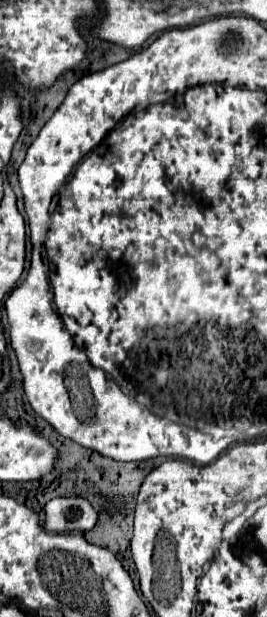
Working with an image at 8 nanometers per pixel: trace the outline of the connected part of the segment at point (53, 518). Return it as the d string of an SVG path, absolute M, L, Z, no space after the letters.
M58 497L46 503L46 531L88 531L96 525L96 521L96 509L82 497Z

